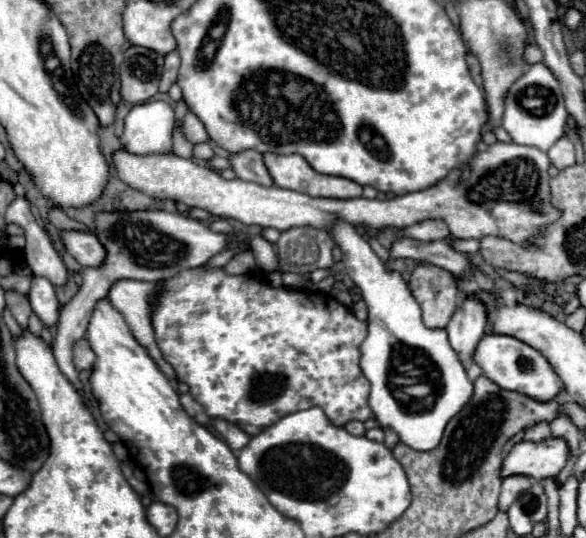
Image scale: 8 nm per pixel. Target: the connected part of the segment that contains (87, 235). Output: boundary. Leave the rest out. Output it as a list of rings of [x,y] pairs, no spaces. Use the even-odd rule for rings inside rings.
[[[62,231],[62,243],[82,267],[98,267],[104,261],[104,247],[90,231]]]

